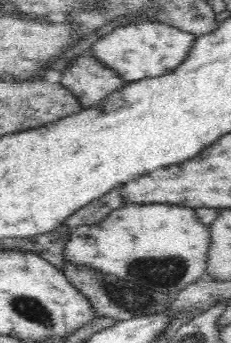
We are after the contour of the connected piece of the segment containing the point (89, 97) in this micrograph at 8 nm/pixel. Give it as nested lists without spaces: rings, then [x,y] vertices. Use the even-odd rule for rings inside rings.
[[[94,57],[76,59],[62,77],[62,85],[70,89],[84,107],[105,101],[125,84],[120,75],[98,63]]]

